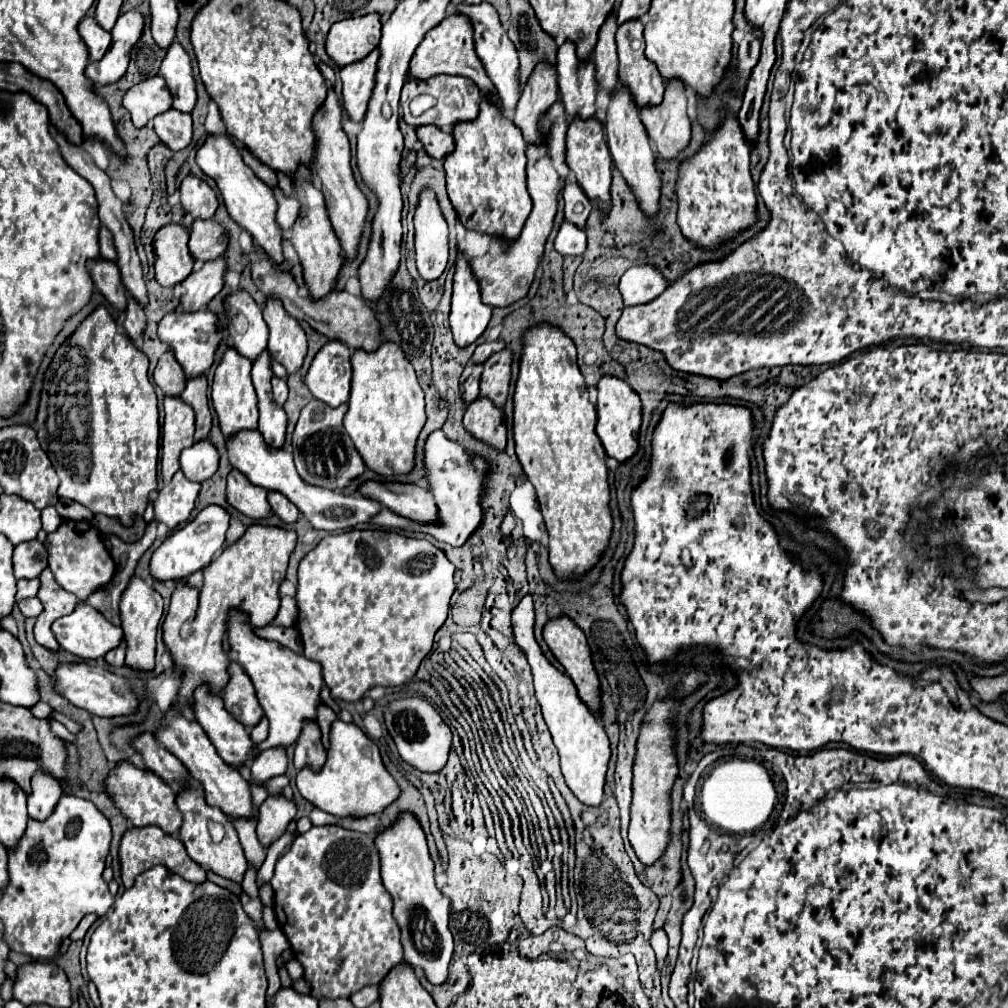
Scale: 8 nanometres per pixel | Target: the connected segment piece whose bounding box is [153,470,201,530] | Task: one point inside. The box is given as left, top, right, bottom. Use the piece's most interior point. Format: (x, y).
(175, 500)

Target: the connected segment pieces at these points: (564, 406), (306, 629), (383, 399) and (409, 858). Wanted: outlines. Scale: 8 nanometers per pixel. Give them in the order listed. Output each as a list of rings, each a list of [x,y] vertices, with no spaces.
[[[535,324],[521,336],[521,360],[519,376],[515,384],[513,404],[513,436],[517,446],[517,458],[527,474],[529,482],[537,490],[539,508],[545,518],[549,532],[549,562],[559,578],[577,578],[587,572],[601,556],[611,534],[611,512],[609,512],[609,482],[605,466],[605,448],[595,432],[597,410],[589,400],[589,392],[581,370],[577,366],[577,348],[565,332],[553,328],[553,324]]]
[[[349,530],[343,534],[331,534],[325,536],[299,564],[299,584],[297,584],[297,606],[299,606],[299,616],[297,616],[297,630],[301,634],[303,646],[305,646],[305,658],[317,660],[321,664],[323,680],[331,690],[331,696],[335,700],[345,700],[345,702],[359,702],[363,700],[365,692],[373,686],[401,686],[413,680],[421,660],[431,652],[433,646],[433,636],[435,632],[445,624],[449,616],[449,600],[455,592],[455,566],[447,560],[447,556],[435,548],[429,540],[425,538],[413,538],[413,536],[403,536],[397,532],[389,530]]]
[[[383,340],[375,352],[357,348],[351,356],[353,380],[349,410],[343,426],[359,450],[363,462],[381,476],[405,474],[413,468],[417,436],[425,424],[425,398],[413,364],[399,344]]]
[[[399,812],[397,820],[391,826],[387,826],[387,828],[383,828],[383,832],[375,834],[375,846],[377,846],[379,858],[381,858],[383,884],[393,898],[393,918],[397,920],[397,924],[401,928],[401,944],[405,950],[403,960],[411,966],[423,968],[429,982],[441,984],[447,978],[447,966],[449,966],[449,960],[453,954],[453,934],[449,932],[449,900],[435,886],[435,880],[433,880],[435,862],[429,854],[427,838],[425,838],[425,832],[423,832],[417,816],[413,812]]]

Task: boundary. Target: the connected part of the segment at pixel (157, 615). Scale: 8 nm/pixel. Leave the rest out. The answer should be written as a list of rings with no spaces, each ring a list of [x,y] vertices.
[[[133,574],[127,588],[121,594],[119,606],[121,606],[123,632],[127,638],[125,664],[129,664],[131,668],[139,668],[139,670],[151,670],[155,666],[155,634],[157,634],[159,620],[163,616],[163,598],[141,576]]]

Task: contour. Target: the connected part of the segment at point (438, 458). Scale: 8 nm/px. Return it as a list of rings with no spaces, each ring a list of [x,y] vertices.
[[[435,430],[433,434],[429,434],[429,438],[425,440],[425,484],[429,488],[429,492],[433,492],[435,496],[435,504],[439,508],[437,512],[437,524],[421,524],[415,520],[405,520],[399,516],[391,516],[391,514],[377,514],[373,518],[373,524],[377,526],[385,526],[385,528],[411,528],[423,534],[431,534],[433,538],[437,538],[439,542],[447,542],[451,546],[461,546],[479,526],[483,512],[481,512],[481,494],[483,494],[483,478],[489,470],[489,464],[483,458],[469,458],[467,452],[445,438],[445,434],[441,430]]]

